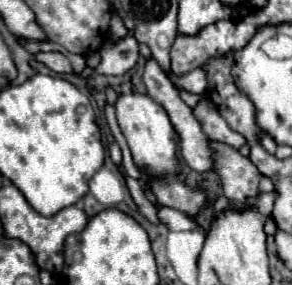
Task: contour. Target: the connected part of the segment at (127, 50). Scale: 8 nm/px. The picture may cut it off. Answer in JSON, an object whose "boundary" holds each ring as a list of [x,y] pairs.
{"boundary":[[[127,35],[119,43],[105,43],[101,49],[103,61],[97,67],[97,73],[103,75],[123,75],[135,67],[139,57],[139,43],[135,37]]]}

